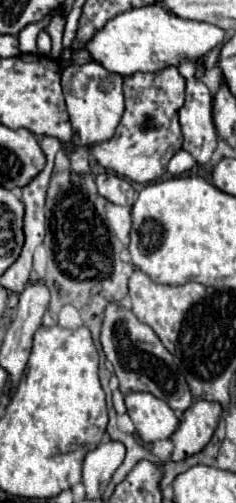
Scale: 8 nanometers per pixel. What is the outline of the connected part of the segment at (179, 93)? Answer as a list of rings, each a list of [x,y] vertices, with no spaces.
[[[173,66],[155,74],[139,72],[135,76],[125,78],[125,114],[113,138],[93,148],[93,158],[103,168],[113,170],[119,176],[127,176],[133,182],[147,184],[159,180],[167,172],[167,162],[171,160],[171,156],[182,148],[179,110],[183,102],[185,102],[185,80]]]

